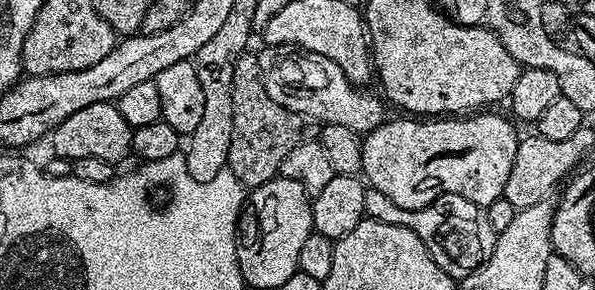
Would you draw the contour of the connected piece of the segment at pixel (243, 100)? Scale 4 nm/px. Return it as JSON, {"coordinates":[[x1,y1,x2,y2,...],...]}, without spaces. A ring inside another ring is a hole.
{"coordinates":[[247,49,236,61,235,76,232,77,232,137,228,149,228,170,238,178,243,188,253,189,264,185,282,170,284,157,292,153,296,145,307,138,307,120,292,109,284,109,268,93,262,84,258,68,258,57]]}

